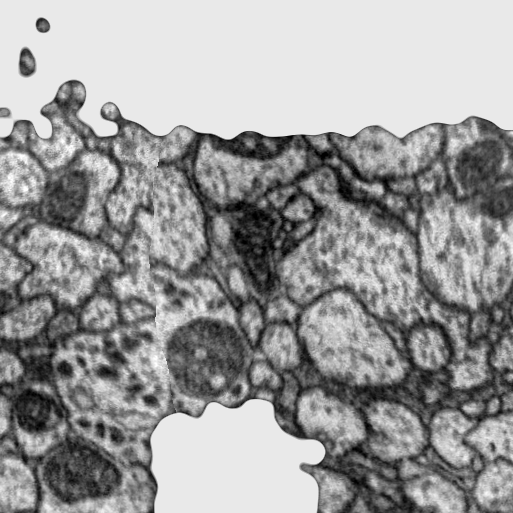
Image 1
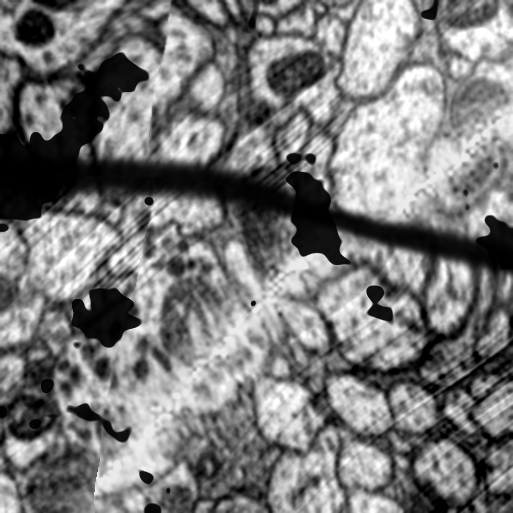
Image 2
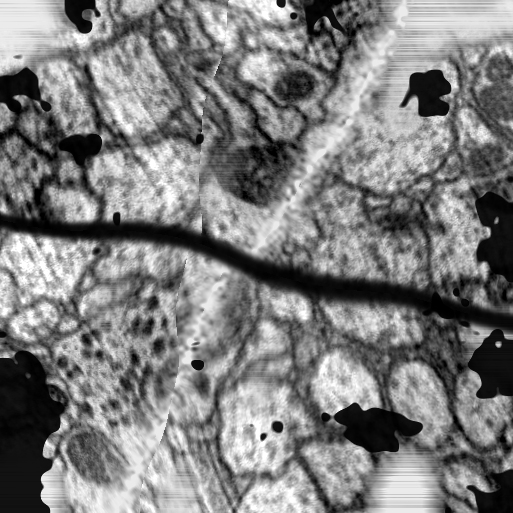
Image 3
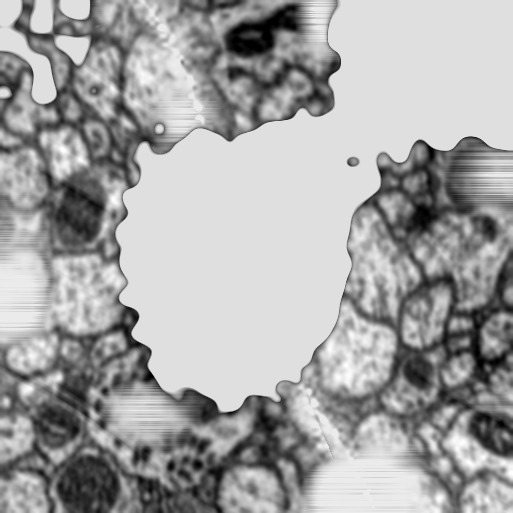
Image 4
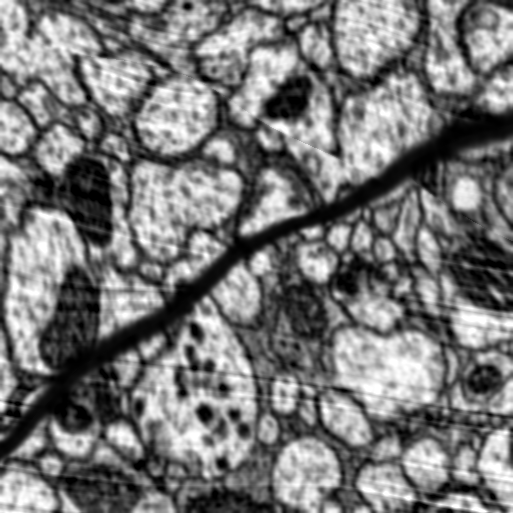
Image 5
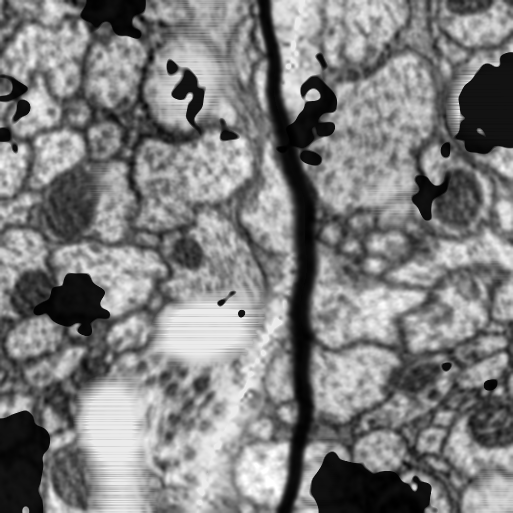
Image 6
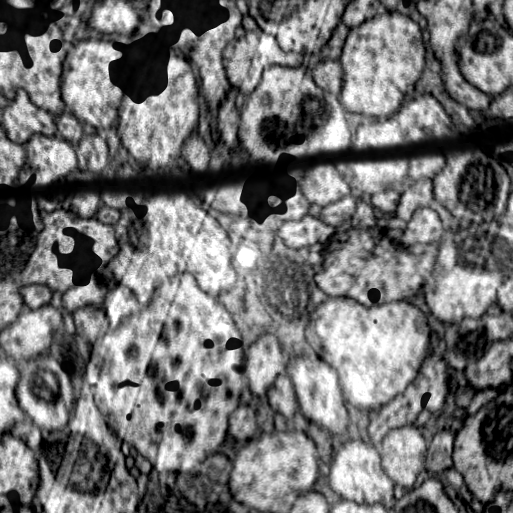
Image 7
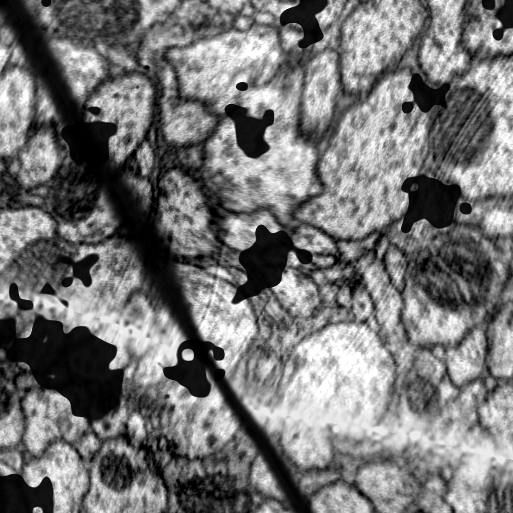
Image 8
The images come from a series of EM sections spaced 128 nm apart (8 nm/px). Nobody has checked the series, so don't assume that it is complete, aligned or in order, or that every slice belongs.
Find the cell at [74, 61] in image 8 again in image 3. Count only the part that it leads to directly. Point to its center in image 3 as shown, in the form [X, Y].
[61, 90]

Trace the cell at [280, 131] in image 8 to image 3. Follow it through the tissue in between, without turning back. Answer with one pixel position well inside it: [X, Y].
[287, 80]

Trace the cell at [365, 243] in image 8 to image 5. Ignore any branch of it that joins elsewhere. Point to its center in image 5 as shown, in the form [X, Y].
[385, 221]

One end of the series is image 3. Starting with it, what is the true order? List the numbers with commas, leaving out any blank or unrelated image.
3, 1, 2, 4, 6, 7, 5, 8

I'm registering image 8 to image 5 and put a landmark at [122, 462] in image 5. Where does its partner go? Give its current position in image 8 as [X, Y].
[134, 438]

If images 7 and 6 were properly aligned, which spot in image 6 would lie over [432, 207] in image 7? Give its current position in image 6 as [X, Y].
[407, 232]

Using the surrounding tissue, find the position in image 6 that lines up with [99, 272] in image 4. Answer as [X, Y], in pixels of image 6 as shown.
[105, 251]

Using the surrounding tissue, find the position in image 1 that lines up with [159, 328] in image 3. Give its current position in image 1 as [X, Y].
[176, 305]

